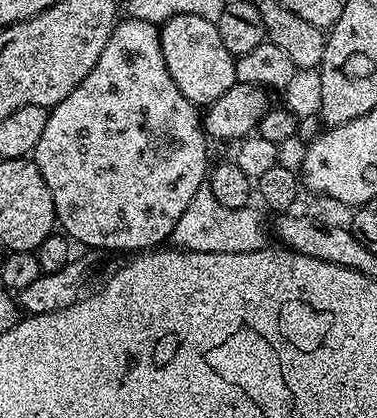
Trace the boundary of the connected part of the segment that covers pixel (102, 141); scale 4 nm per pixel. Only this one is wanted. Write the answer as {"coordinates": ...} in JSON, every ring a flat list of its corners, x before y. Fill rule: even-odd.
{"coordinates":[[125,18,114,28,99,62,59,102,49,109,47,126,33,147,31,159,39,166,47,190,55,202,55,214,60,231,70,241,89,248,106,248,109,252,140,254,156,249,170,239,175,222,183,218,183,210,191,206,195,190,206,183,211,167,210,141,205,134,202,113,175,86,175,78,163,62,161,30,152,19]]}

